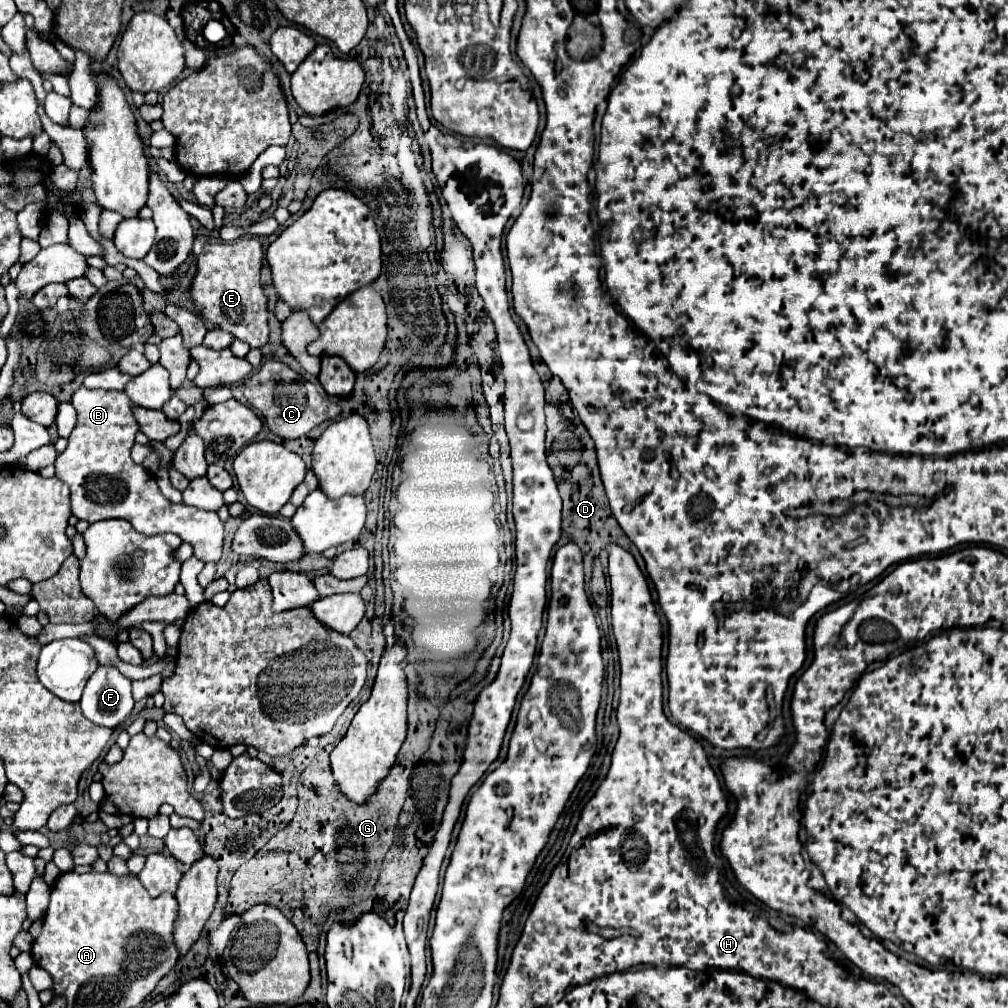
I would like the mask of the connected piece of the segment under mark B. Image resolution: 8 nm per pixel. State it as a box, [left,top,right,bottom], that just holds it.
[56,386,224,562]

